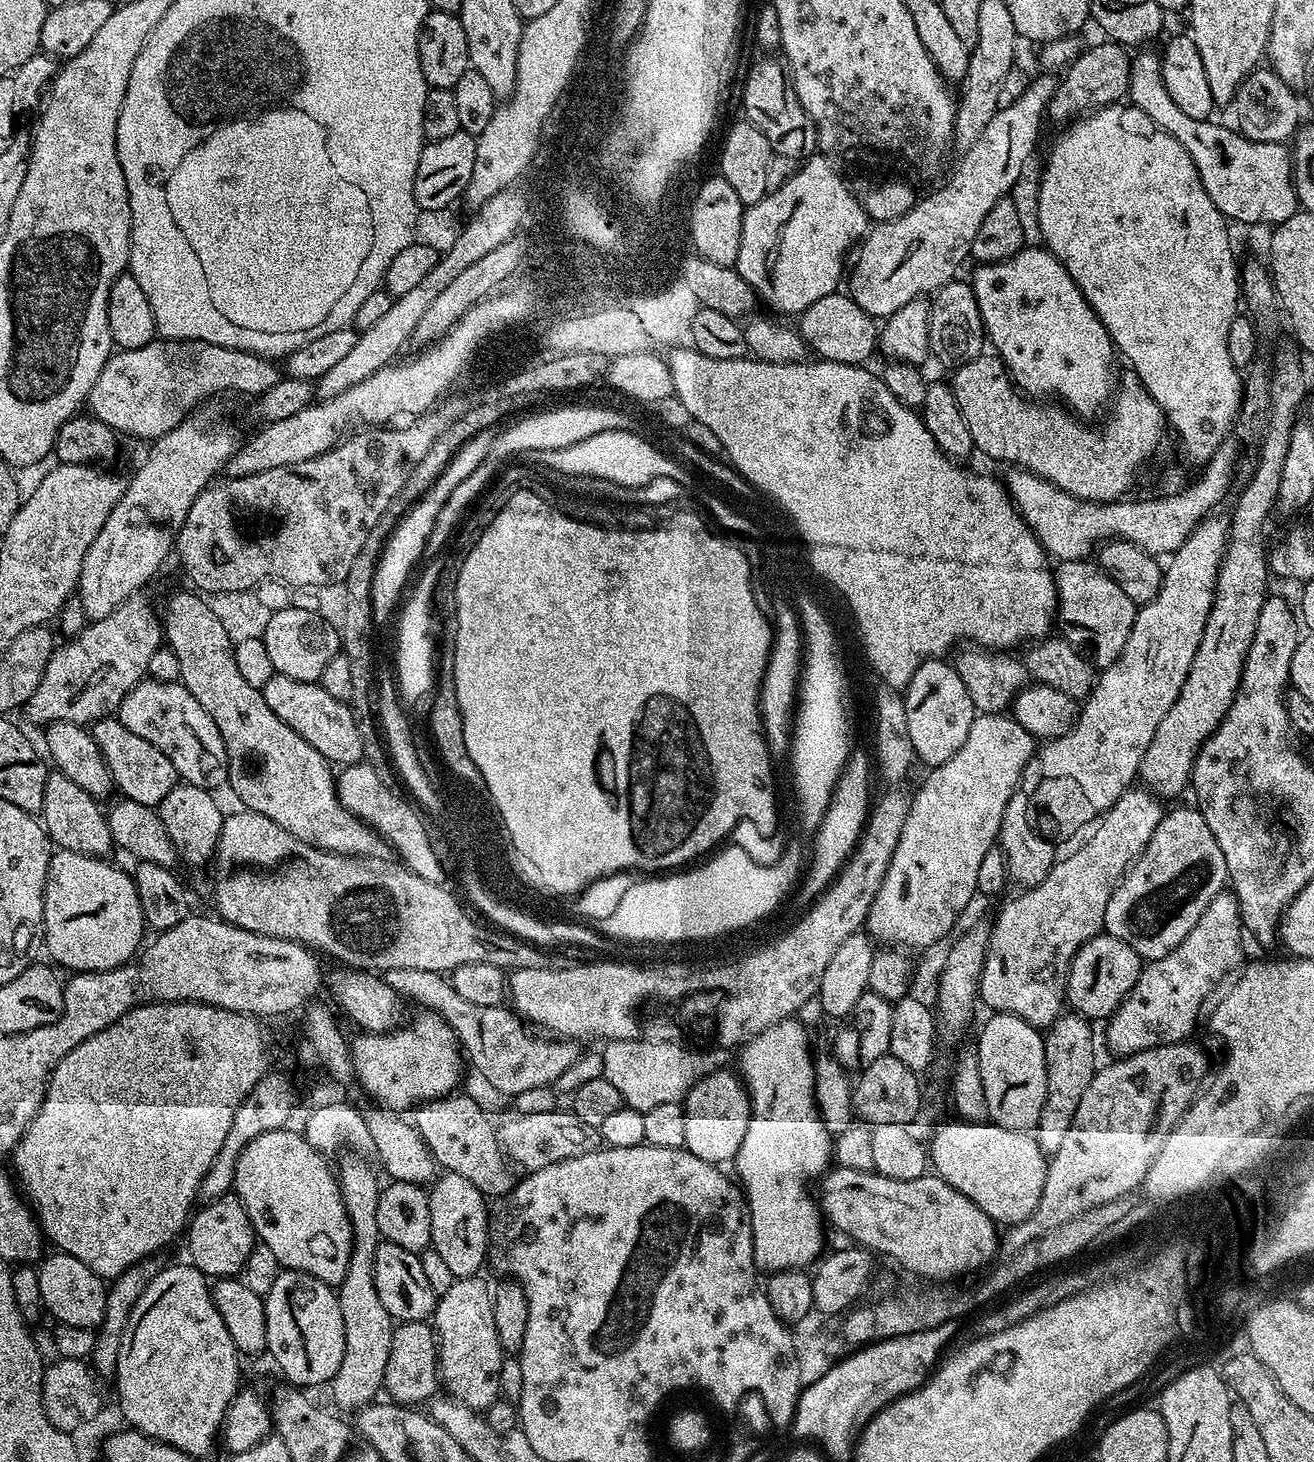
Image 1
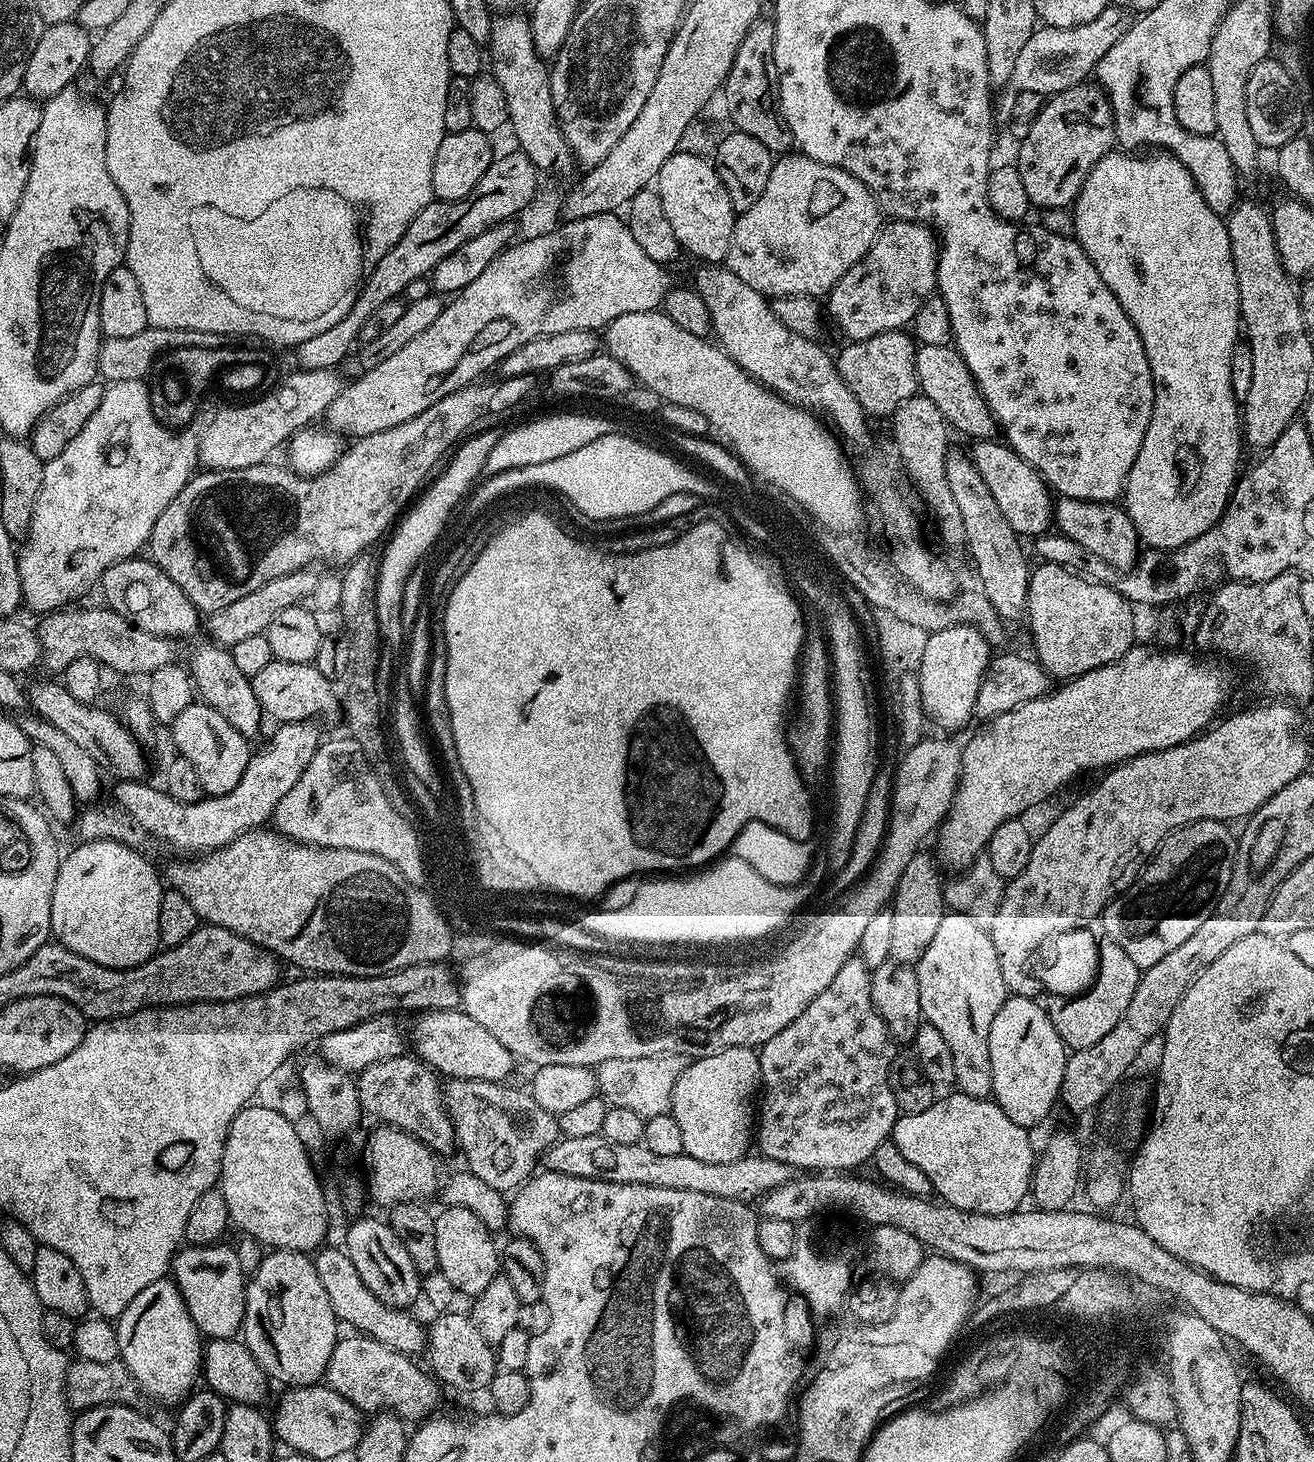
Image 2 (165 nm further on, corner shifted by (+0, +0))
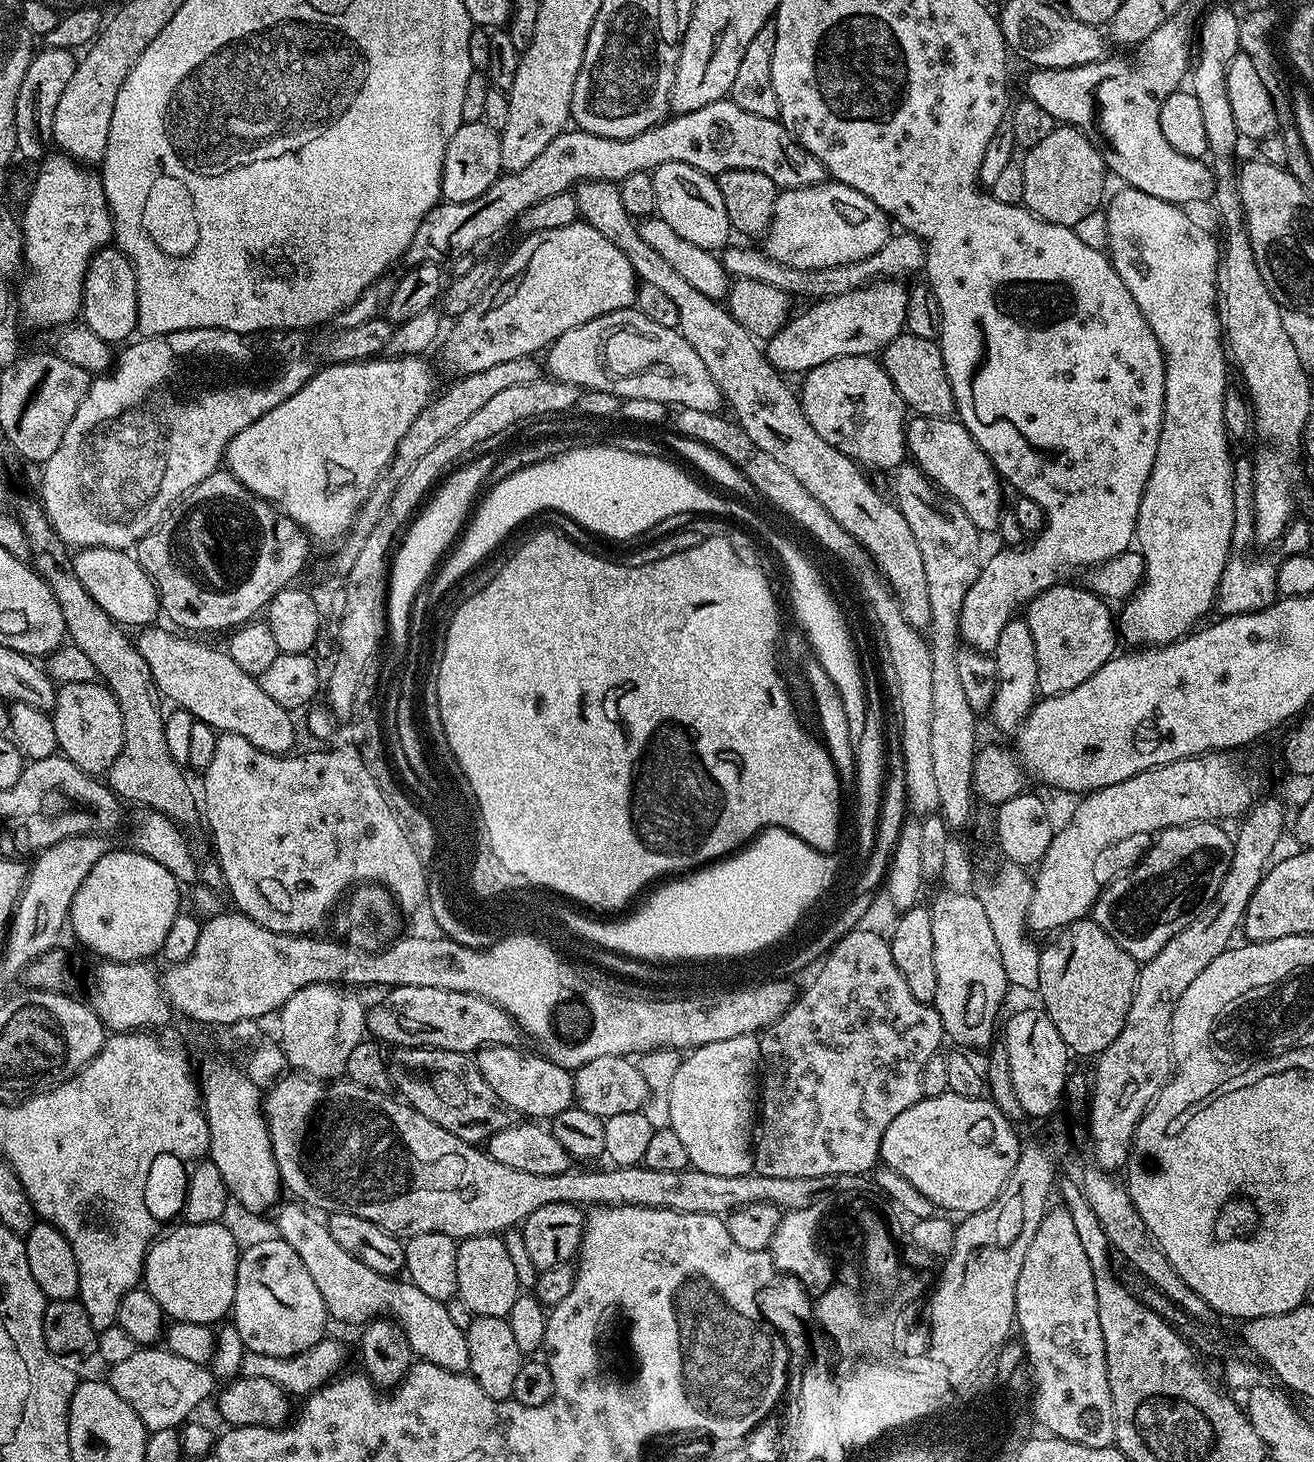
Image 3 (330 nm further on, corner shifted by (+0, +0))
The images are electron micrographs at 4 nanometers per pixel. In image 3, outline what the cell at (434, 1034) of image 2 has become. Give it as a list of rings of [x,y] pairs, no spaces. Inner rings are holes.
[[[487,1044],[475,1053],[474,1059],[482,1078],[486,1078],[489,1093],[499,1103],[501,1100],[506,1107],[521,1112],[521,1117],[544,1122],[573,1107],[573,1073],[550,1062],[547,1056],[532,1052],[523,1052],[516,1044]]]

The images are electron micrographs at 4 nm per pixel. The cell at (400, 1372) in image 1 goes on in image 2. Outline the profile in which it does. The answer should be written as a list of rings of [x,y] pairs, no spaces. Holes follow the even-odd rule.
[[[456,1311],[439,1313],[435,1317],[436,1321],[433,1322],[432,1328],[430,1324],[427,1329],[426,1357],[428,1356],[429,1364],[427,1367],[441,1385],[449,1384],[460,1392],[483,1393],[498,1371],[496,1350],[493,1345],[486,1342],[486,1338],[482,1338],[471,1315],[464,1313],[463,1316],[462,1313]]]

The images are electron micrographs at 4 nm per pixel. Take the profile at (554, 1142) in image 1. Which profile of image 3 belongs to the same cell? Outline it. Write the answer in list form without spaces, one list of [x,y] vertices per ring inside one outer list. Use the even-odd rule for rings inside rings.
[[[393,1047],[387,1053],[386,1067],[391,1087],[397,1088],[395,1091],[404,1103],[426,1114],[426,1118],[442,1126],[442,1130],[450,1130],[450,1134],[462,1138],[462,1142],[477,1146],[483,1145],[492,1135],[494,1100],[486,1086],[486,1078],[482,1078],[471,1055],[441,1048]]]

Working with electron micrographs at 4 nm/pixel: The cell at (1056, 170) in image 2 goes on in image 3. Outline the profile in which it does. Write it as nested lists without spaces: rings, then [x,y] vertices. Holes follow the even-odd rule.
[[[1053,126],[1038,146],[1023,153],[1022,179],[1026,186],[1023,207],[1051,224],[1072,228],[1086,214],[1094,214],[1105,203],[1104,153],[1089,133],[1071,126]]]

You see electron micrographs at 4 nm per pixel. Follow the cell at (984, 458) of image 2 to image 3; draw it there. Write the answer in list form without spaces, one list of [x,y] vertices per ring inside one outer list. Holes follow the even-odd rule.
[[[913,415],[906,424],[906,452],[947,499],[956,500],[958,506],[966,510],[966,515],[970,517],[970,522],[974,522],[977,530],[982,534],[988,534],[988,532],[995,533],[999,529],[1000,513],[1006,508],[1004,496],[1000,493],[1002,477],[992,464],[992,459],[982,451],[978,442],[969,434],[966,426],[961,424],[959,419],[946,416]]]

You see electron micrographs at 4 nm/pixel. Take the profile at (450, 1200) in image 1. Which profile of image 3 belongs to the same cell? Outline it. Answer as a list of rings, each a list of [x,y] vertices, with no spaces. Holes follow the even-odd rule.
[[[489,1234],[471,1236],[459,1241],[456,1245],[456,1266],[458,1268],[456,1296],[462,1302],[466,1302],[473,1317],[507,1318],[510,1306],[514,1306],[516,1297],[521,1295],[522,1289],[503,1239],[499,1235]]]

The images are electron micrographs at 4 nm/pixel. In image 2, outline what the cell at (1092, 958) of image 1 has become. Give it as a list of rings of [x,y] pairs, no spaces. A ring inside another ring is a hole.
[[[1104,938],[1101,941],[1095,983],[1078,996],[1061,999],[1057,1008],[1053,1007],[1050,1012],[1054,1030],[1058,1030],[1058,1038],[1062,1038],[1065,1048],[1069,1050],[1094,1046],[1094,1042],[1110,1034],[1122,1014],[1126,1014],[1126,1006],[1130,1006],[1130,998],[1134,998],[1134,990],[1140,981],[1142,969],[1130,962],[1130,954],[1126,954],[1126,950],[1112,940]]]

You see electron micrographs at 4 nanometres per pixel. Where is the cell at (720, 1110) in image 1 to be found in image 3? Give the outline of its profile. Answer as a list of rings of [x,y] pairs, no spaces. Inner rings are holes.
[[[755,1035],[739,1036],[738,1038],[722,1038],[722,1042],[710,1042],[701,1048],[693,1048],[683,1057],[677,1073],[674,1074],[666,1099],[669,1102],[670,1122],[674,1134],[686,1146],[686,1154],[690,1154],[691,1167],[702,1170],[706,1174],[726,1174],[727,1176],[746,1176],[754,1168],[754,1125],[758,1120],[758,1077],[761,1075],[760,1042]]]

